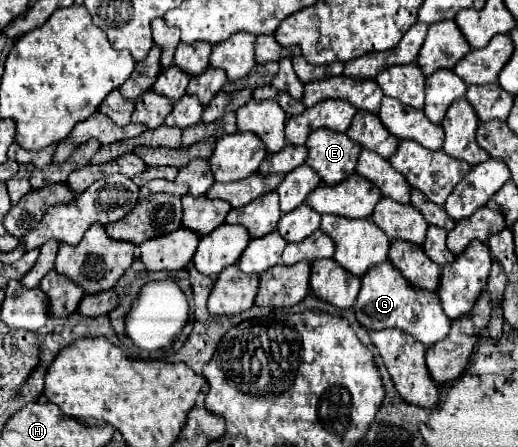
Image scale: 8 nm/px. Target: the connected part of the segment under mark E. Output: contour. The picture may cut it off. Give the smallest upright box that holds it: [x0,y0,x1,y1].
[306,129,362,185]

